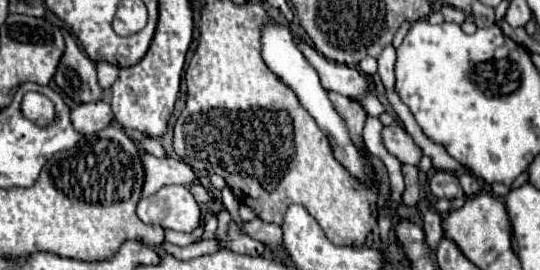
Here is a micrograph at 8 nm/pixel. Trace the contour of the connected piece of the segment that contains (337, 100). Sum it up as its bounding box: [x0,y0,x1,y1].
[328,91,366,146]

